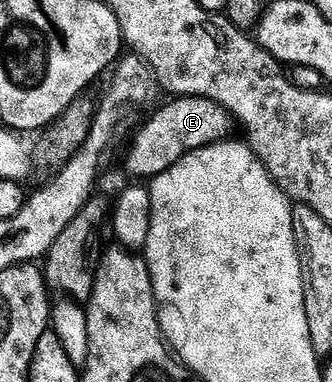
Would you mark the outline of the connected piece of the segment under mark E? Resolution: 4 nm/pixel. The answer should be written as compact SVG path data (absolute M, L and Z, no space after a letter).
M179 96L171 101L175 102L161 107L130 139L126 147L128 150L125 170L132 179L150 180L173 168L173 164L180 162L187 154L197 152L215 142L228 141L230 134L227 133L230 132L231 126L233 127L233 119L225 108L204 98Z

